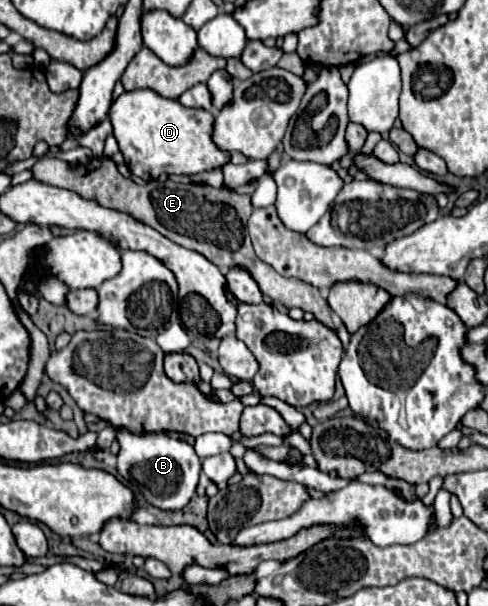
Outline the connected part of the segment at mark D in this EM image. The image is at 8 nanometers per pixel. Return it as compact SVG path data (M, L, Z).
M151 89L123 93L111 105L109 119L129 171L143 181L157 179L161 173L195 175L223 169L231 161L231 153L219 149L211 139L215 119L209 111L183 107L179 101L165 99Z

